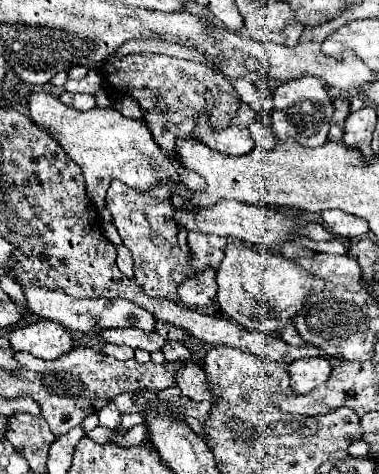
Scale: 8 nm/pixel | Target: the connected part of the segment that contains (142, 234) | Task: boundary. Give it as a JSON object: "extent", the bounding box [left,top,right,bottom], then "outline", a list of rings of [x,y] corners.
{"extent":[107,181,187,301],"outline":[[[113,181],[107,191],[107,209],[113,215],[123,245],[133,255],[135,281],[149,297],[163,297],[169,301],[177,299],[177,285],[187,277],[187,253],[177,245],[177,223],[173,221],[173,201],[165,187],[155,187],[149,193],[137,193],[125,183]]]}

